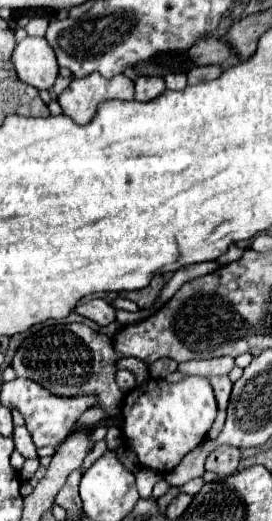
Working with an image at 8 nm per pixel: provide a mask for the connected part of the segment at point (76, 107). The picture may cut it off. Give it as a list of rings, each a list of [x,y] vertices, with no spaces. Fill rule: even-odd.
[[[92,73],[84,79],[72,79],[72,83],[62,91],[58,103],[62,105],[64,115],[74,123],[86,125],[94,119],[98,105],[108,99],[134,99],[134,81],[126,75],[116,75],[104,79],[100,73]]]

